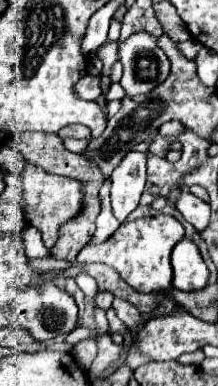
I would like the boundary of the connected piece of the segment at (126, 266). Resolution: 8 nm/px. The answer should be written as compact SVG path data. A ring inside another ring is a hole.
M156 214L122 224L106 242L86 246L78 254L78 262L100 262L112 266L120 278L130 284L136 292L158 292L162 288L172 288L172 266L170 252L184 238L182 224L166 214Z

